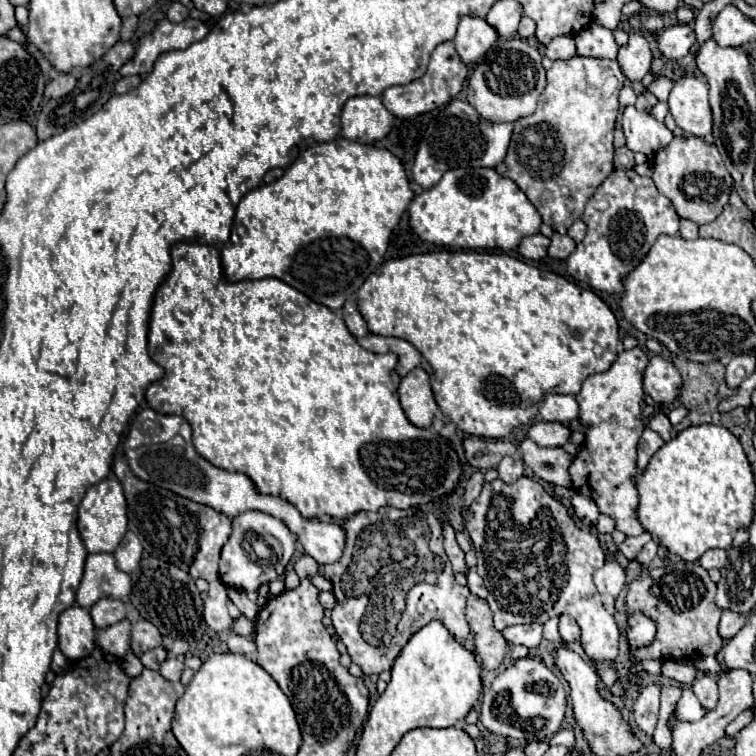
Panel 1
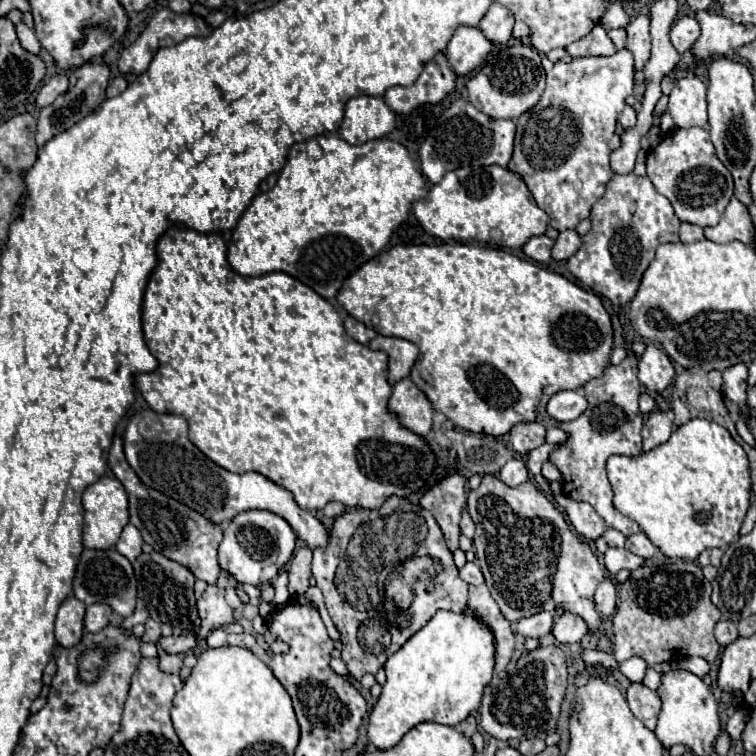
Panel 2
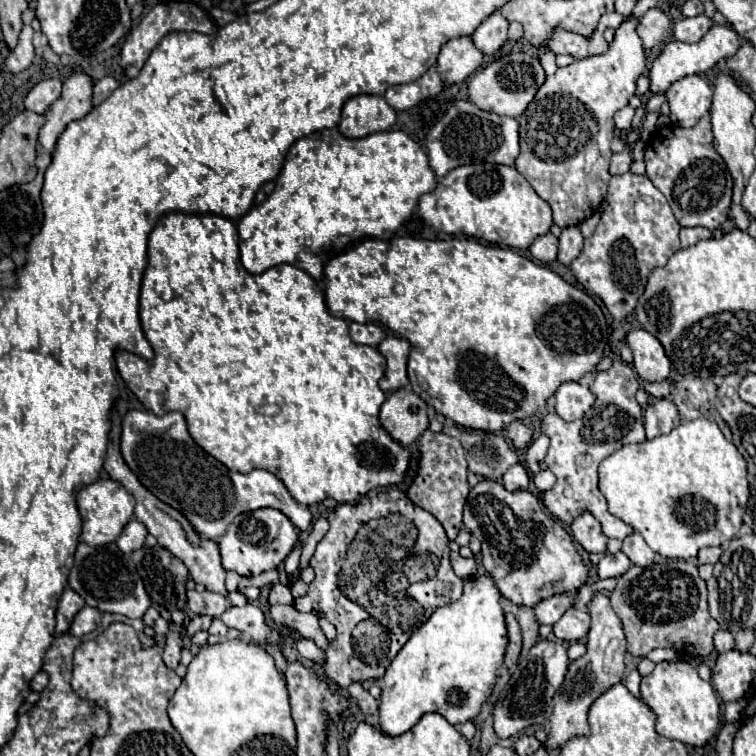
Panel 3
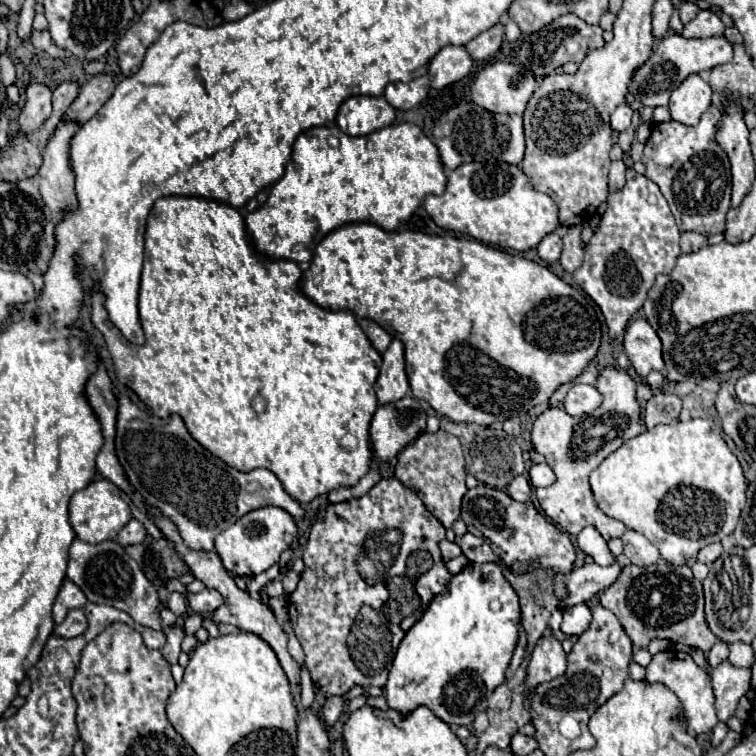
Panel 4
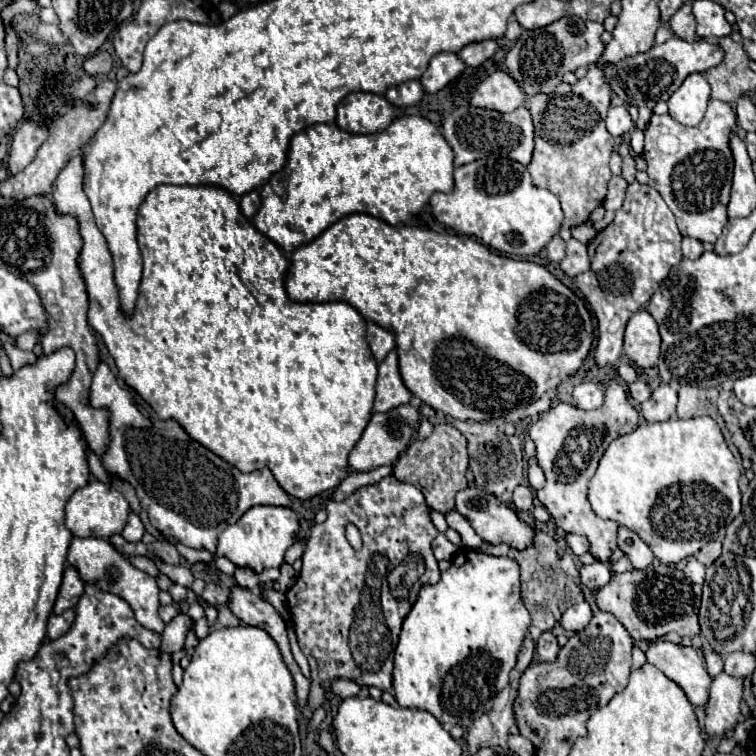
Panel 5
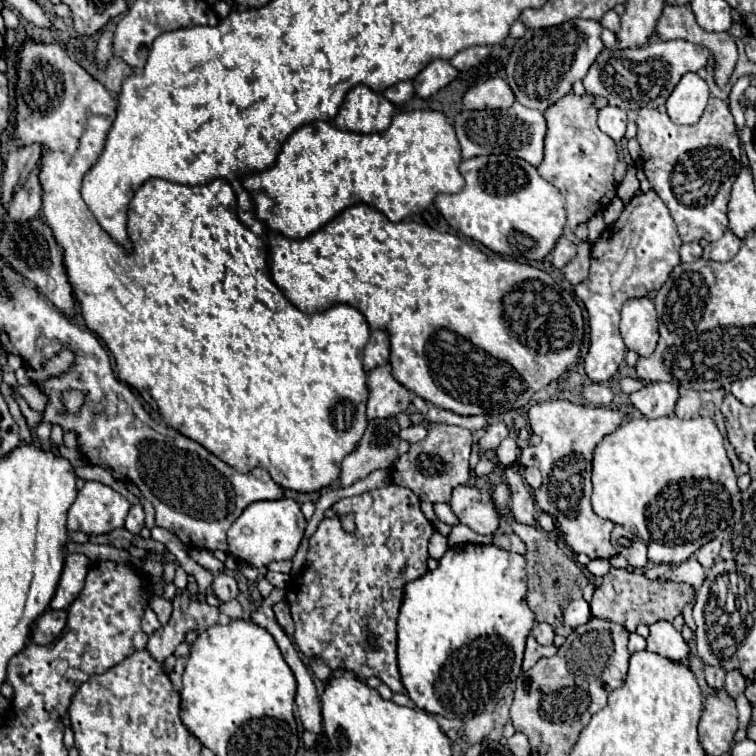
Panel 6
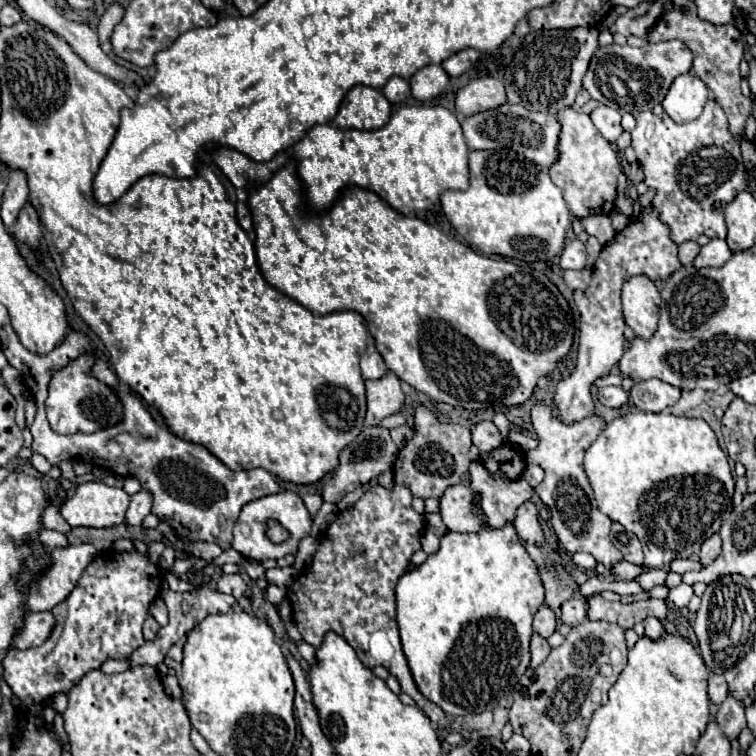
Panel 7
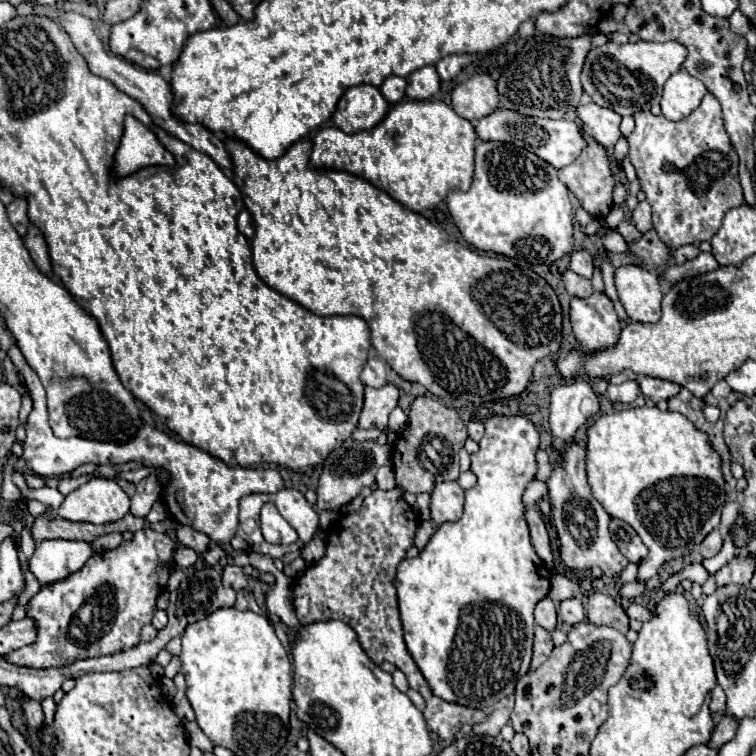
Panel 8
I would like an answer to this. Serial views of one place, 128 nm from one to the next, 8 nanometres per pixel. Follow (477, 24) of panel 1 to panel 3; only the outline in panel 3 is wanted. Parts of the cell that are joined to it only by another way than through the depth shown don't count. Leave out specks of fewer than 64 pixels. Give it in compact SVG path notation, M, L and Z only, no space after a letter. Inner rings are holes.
M458 36L448 40L438 56L440 76L446 84L464 82L474 70L480 68L484 54L474 46L470 36Z

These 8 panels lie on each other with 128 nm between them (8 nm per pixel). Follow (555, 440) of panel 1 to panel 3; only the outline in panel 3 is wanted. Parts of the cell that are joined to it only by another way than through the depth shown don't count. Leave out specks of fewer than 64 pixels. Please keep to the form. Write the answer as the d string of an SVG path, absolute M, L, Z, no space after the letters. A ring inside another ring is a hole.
M512 422L512 424L508 424L506 432L508 432L510 442L512 442L514 448L518 448L518 450L524 450L524 448L528 448L528 446L532 444L534 432L532 432L532 428L528 428L528 426L522 424L522 422Z

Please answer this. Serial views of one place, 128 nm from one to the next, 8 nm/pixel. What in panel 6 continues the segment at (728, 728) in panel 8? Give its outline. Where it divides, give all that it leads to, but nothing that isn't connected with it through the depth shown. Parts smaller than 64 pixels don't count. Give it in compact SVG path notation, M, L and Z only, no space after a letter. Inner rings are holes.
M728 670L728 672L726 672L726 684L724 684L724 686L726 686L728 694L736 698L738 694L744 692L746 680L744 680L744 676L742 676L740 670Z

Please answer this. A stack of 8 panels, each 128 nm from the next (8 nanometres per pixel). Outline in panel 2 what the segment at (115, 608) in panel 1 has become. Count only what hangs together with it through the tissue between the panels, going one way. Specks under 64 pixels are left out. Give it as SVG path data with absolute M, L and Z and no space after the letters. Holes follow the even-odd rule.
M90 604L86 608L86 618L84 618L84 630L86 632L100 632L110 624L112 618L112 608L108 604Z

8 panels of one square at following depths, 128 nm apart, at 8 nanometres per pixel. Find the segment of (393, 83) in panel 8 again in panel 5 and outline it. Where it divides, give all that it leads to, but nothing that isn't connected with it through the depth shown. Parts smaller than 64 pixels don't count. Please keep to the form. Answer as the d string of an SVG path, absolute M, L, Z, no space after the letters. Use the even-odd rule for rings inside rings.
M408 80L404 84L396 84L386 92L386 100L394 106L412 106L420 102L422 96L424 96L424 86L420 80Z

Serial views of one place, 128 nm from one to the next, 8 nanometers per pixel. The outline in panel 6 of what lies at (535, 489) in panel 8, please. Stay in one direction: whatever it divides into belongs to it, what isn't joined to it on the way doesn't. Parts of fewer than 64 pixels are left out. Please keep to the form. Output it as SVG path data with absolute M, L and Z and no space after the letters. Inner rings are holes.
M498 484L496 490L493 490L492 501L495 508L504 508L510 502L510 488L506 484ZM458 524L458 526L452 528L452 532L450 532L450 536L448 536L448 546L454 548L454 546L460 546L460 544L490 544L492 538L500 536L502 532L504 532L504 528L500 526L494 536L480 536L480 534L476 534L476 532L472 532L468 526Z

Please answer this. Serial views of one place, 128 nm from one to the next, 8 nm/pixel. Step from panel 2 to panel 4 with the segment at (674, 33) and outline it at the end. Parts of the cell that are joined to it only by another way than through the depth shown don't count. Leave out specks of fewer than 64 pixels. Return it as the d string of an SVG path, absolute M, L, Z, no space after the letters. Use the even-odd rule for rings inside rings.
M702 10L682 30L684 38L708 38L708 36L722 36L722 34L724 34L722 20L716 14L708 12L708 10Z

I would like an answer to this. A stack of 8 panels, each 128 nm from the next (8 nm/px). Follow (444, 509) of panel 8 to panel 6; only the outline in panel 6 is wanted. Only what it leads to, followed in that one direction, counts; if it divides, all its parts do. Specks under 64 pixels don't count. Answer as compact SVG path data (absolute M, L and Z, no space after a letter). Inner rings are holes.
M476 486L454 488L450 508L462 524L470 526L476 534L494 534L500 526L500 514L490 498Z

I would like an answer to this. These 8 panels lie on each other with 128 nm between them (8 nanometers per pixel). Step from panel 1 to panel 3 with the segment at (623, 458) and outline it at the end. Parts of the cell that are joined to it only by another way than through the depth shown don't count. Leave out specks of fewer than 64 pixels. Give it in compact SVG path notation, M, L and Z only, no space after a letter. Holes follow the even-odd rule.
M620 358L614 360L612 368L606 372L598 372L592 382L592 394L596 402L590 412L586 412L580 420L566 422L556 413L549 413L542 420L542 432L550 438L550 448L546 452L546 466L556 474L558 482L552 490L542 494L546 508L564 524L572 524L572 518L584 510L590 510L608 538L624 540L634 532L634 528L620 518L608 512L608 504L598 486L598 464L622 448L624 444L640 444L644 442L644 424L642 424L642 408L636 402L636 390L640 388L638 376L634 368Z

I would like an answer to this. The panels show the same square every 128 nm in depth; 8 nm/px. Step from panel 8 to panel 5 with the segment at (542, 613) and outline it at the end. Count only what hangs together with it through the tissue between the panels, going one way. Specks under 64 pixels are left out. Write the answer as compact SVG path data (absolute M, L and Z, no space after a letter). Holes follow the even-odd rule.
M542 632L536 644L538 662L554 662L558 658L558 652L560 652L560 646L556 642L556 636L552 632Z

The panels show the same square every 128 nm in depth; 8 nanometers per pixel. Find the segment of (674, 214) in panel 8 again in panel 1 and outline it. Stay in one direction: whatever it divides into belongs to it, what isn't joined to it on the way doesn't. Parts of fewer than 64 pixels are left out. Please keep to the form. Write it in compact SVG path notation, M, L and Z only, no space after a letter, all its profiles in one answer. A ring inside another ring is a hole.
M676 128L672 144L656 152L654 166L652 166L654 170L652 180L656 188L666 198L670 198L680 218L688 218L696 224L708 224L716 220L716 216L722 212L724 204L728 202L734 180L726 170L720 152L714 146L708 146L694 136L690 136L688 140L682 140L680 136L682 136L682 130Z

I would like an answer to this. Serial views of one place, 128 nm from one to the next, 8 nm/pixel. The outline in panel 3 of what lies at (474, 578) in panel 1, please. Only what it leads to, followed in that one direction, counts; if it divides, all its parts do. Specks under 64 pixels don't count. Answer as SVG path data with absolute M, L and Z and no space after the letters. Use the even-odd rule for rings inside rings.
M452 552L450 564L452 564L456 576L460 576L462 580L470 580L470 578L474 578L478 574L476 560L474 558L462 558L458 552Z

